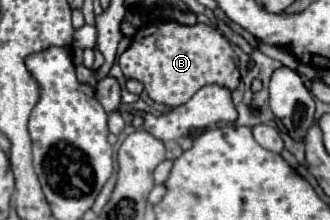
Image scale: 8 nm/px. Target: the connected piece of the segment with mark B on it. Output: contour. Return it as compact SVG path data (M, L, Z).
M157 20L133 36L131 46L119 56L119 66L127 80L139 80L153 102L165 106L185 104L199 88L217 84L227 90L235 90L241 82L239 68L235 64L235 52L221 32L207 24L183 26L175 20Z

